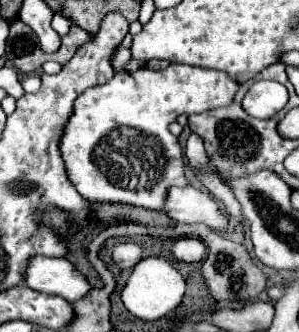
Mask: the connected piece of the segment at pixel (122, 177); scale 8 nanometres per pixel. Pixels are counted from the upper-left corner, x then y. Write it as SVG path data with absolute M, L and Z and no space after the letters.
M171 63L167 69L161 71L143 67L133 73L127 71L115 73L111 83L91 87L75 99L73 113L63 129L63 137L59 143L69 181L83 195L83 199L91 203L111 201L143 209L161 209L165 201L165 191L169 187L187 185L183 151L179 147L177 137L171 135L169 123L175 121L181 113L203 113L209 109L229 105L233 103L235 93L237 93L237 83L229 79L225 71L189 67L183 63Z

